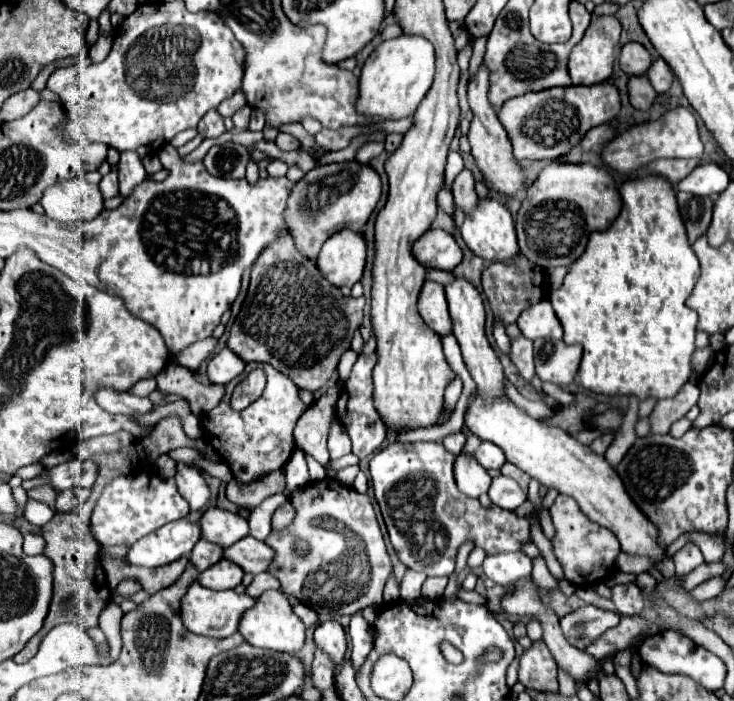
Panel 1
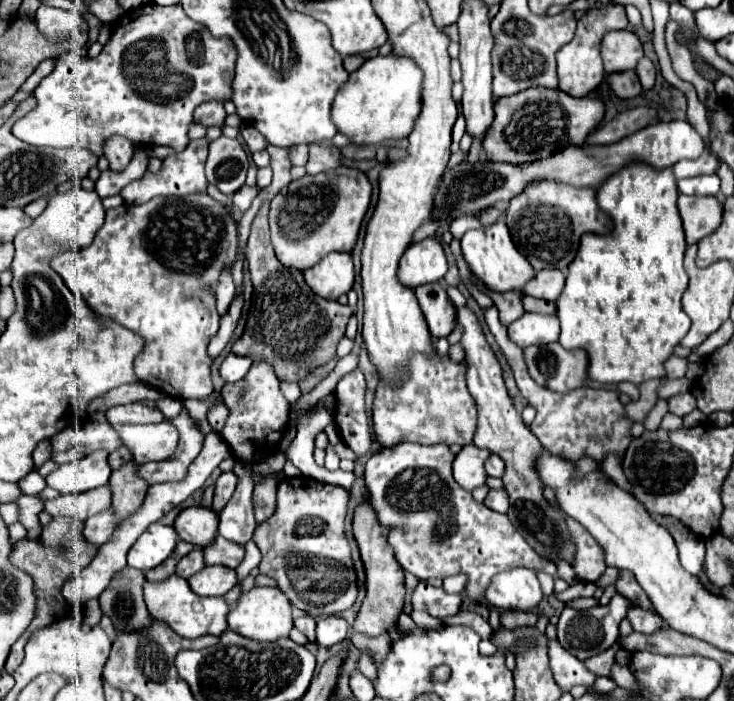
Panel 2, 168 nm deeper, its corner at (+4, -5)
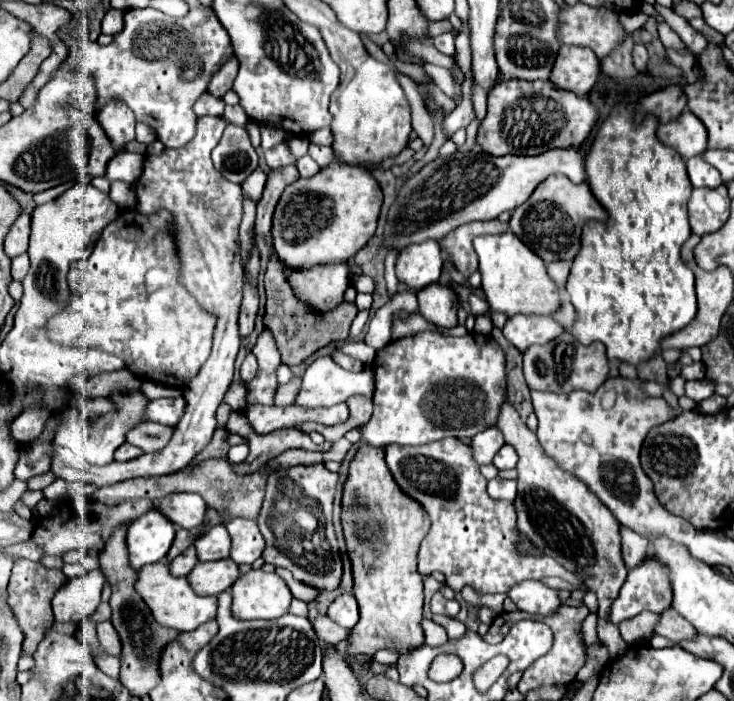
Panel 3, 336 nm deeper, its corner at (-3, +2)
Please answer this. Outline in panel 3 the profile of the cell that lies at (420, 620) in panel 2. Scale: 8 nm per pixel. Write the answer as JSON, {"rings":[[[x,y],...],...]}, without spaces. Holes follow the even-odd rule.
{"rings":[[[434,616],[434,622],[438,622],[438,624],[442,624],[444,628],[446,628],[446,632],[448,632],[448,638],[451,640],[458,640],[458,638],[462,638],[464,634],[466,634],[466,626],[460,622],[460,620],[456,620],[456,618],[448,618],[448,616]]]}

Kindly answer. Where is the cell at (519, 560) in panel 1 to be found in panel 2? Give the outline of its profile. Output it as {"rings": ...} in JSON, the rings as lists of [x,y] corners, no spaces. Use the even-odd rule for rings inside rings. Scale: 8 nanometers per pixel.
{"rings":[[[517,567],[495,575],[485,591],[485,597],[493,607],[527,611],[541,601],[543,593],[535,571]]]}

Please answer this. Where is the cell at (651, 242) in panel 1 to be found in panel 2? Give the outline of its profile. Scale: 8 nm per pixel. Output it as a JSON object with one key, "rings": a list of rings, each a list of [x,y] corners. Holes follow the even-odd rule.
{"rings":[[[631,163],[627,171],[619,171],[615,179],[607,179],[597,191],[599,205],[615,223],[615,237],[583,235],[581,247],[571,261],[565,289],[555,301],[557,317],[561,321],[559,343],[565,349],[581,347],[587,351],[587,375],[591,381],[603,385],[619,385],[623,381],[641,385],[643,381],[665,379],[667,373],[663,363],[673,355],[673,349],[691,327],[691,319],[681,309],[681,297],[687,289],[689,277],[683,267],[687,245],[677,211],[677,195],[677,183],[671,169],[651,171],[651,167],[639,167],[637,163]]]}

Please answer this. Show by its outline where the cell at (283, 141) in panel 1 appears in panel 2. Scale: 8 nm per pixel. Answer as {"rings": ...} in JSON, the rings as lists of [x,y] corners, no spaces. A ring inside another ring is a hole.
{"rings":[[[295,145],[289,149],[291,165],[305,165],[307,163],[307,145]]]}

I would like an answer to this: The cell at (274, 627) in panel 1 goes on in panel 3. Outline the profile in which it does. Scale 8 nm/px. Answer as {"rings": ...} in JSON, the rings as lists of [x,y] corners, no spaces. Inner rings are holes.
{"rings":[[[248,570],[230,588],[232,616],[238,620],[272,620],[290,608],[290,590],[276,572]]]}

